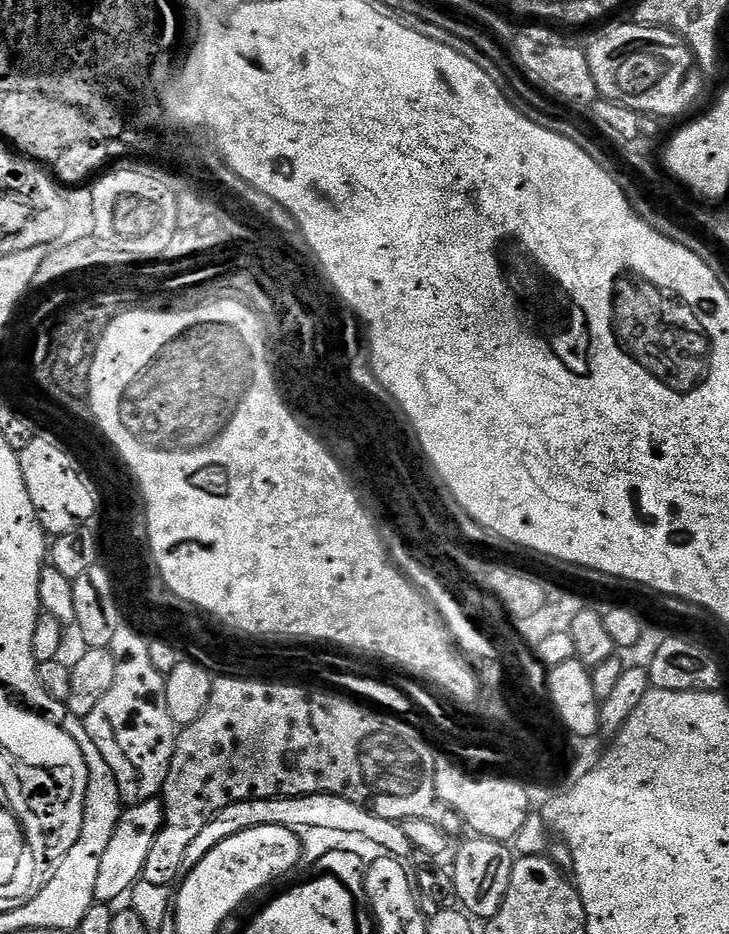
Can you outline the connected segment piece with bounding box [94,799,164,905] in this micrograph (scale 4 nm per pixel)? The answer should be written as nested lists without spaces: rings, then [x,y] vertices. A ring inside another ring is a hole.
[[[159,799],[147,800],[141,804],[125,807],[118,826],[114,826],[114,835],[102,853],[102,863],[98,869],[98,879],[94,882],[95,903],[115,905],[119,896],[127,897],[132,888],[144,874],[146,857],[154,847],[154,838],[158,838],[160,827],[164,825],[164,805]]]

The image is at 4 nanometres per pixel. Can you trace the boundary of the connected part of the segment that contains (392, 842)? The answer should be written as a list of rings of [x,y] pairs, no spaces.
[[[285,796],[278,800],[243,800],[237,804],[231,804],[217,812],[202,831],[194,837],[194,842],[186,846],[182,854],[181,873],[187,874],[202,862],[200,856],[205,858],[204,852],[209,853],[212,844],[216,840],[225,841],[232,832],[248,828],[248,824],[268,824],[269,826],[282,826],[283,828],[294,829],[298,824],[320,824],[320,828],[340,828],[348,832],[364,832],[364,837],[369,839],[370,845],[380,847],[379,851],[384,854],[392,854],[395,848],[412,848],[412,840],[406,838],[403,823],[378,818],[363,804],[355,804],[346,798],[337,796]]]

